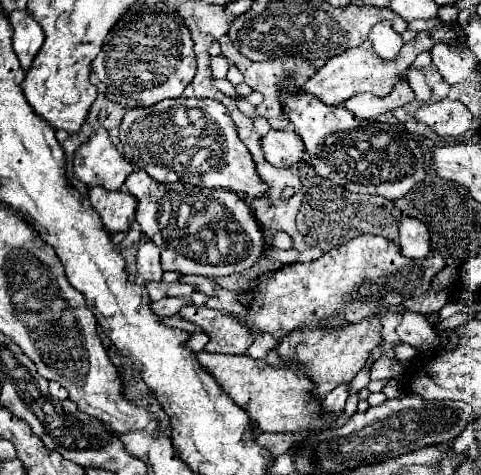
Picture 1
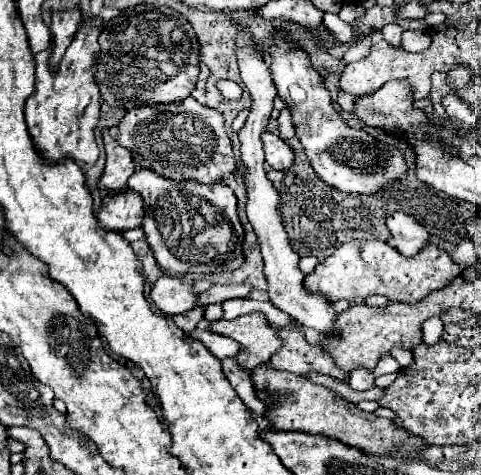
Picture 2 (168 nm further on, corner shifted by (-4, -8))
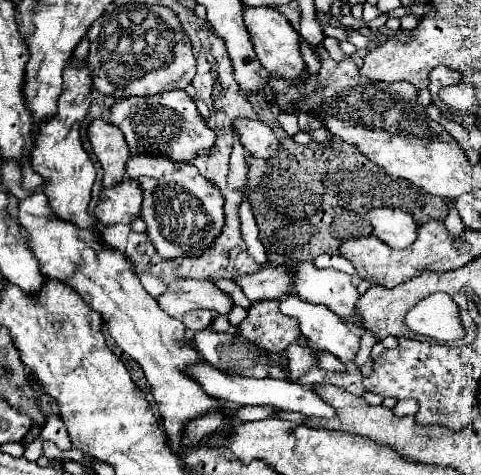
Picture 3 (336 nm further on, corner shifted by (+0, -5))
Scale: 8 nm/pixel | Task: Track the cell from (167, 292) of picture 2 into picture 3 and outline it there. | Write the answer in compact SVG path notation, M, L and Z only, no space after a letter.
M175 279L167 285L165 293L157 297L159 307L175 317L181 319L185 313L193 309L211 309L215 313L227 315L233 301L229 295L219 291L213 281L197 281L197 279Z

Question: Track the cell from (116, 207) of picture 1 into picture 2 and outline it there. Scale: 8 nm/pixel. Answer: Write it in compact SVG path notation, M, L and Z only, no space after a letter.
M127 190L125 194L103 198L97 220L105 230L125 232L131 228L139 228L143 224L143 216L143 198L137 192Z

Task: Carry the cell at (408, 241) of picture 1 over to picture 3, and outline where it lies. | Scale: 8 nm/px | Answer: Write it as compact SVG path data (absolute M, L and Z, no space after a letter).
M391 207L373 209L369 213L369 221L373 225L373 235L379 237L389 247L395 249L409 247L417 239L419 225L413 221L409 213L403 213L401 209L391 209Z

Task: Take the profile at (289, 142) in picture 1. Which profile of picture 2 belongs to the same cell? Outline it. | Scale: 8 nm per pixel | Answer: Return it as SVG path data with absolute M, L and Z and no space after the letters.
M263 132L261 140L263 140L263 148L265 148L265 160L271 168L287 170L293 164L295 156L293 156L293 150L289 148L289 144L285 140L281 140L273 132Z

